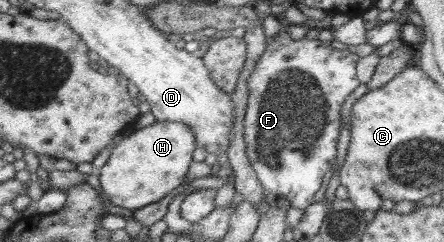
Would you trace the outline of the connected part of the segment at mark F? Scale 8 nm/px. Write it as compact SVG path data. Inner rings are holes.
M282 28L256 62L256 70L250 75L247 85L250 99L244 128L246 157L263 189L278 194L282 201L286 200L287 207L306 210L313 204L324 174L336 163L342 106L346 97L361 84L356 73L358 60L358 54L348 49L337 50L323 45L318 39L292 39L287 29Z

